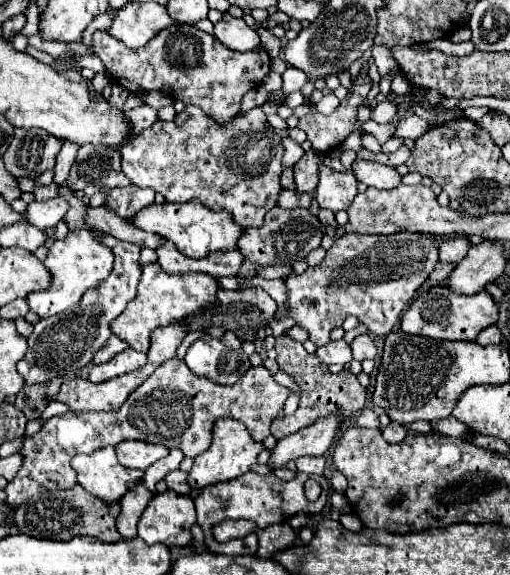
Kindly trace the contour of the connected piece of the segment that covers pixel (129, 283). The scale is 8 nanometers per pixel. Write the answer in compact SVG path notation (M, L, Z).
M67 185L59 187L59 197L63 197L69 205L67 209L67 217L63 217L63 221L67 223L69 231L75 229L87 229L93 233L93 237L107 245L113 255L115 255L115 265L111 275L99 283L99 287L89 289L83 299L79 301L79 305L75 309L69 309L67 313L59 313L55 317L47 317L47 319L39 319L35 323L35 331L29 335L27 343L29 349L25 353L25 357L17 363L19 373L23 375L27 385L35 385L35 383L45 383L51 381L55 377L63 377L69 379L75 375L77 369L93 363L95 353L105 345L105 341L111 337L111 321L115 317L119 317L123 313L123 309L135 299L137 293L137 283L141 277L141 265L139 265L139 255L141 255L141 247L135 243L125 243L119 241L111 235L99 233L97 229L91 229L85 219L87 219L87 205L83 199L79 199L77 195L71 193L71 189L67 189Z

